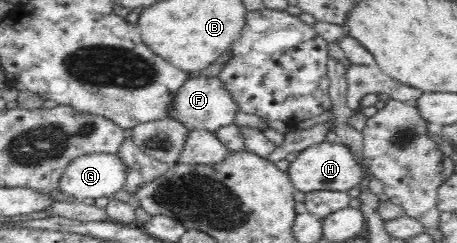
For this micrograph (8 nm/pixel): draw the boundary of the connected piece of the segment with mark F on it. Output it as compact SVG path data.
M219 77L191 78L177 90L173 102L169 104L169 117L177 119L189 130L205 129L214 132L218 128L233 124L239 112L239 105L233 95L227 91Z

